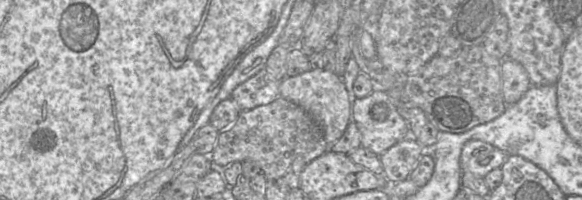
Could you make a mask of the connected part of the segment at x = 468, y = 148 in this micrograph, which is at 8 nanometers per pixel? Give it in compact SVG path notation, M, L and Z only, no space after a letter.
M480 140L467 141L461 151L462 170L483 179L490 171L501 168L507 155L495 146Z

